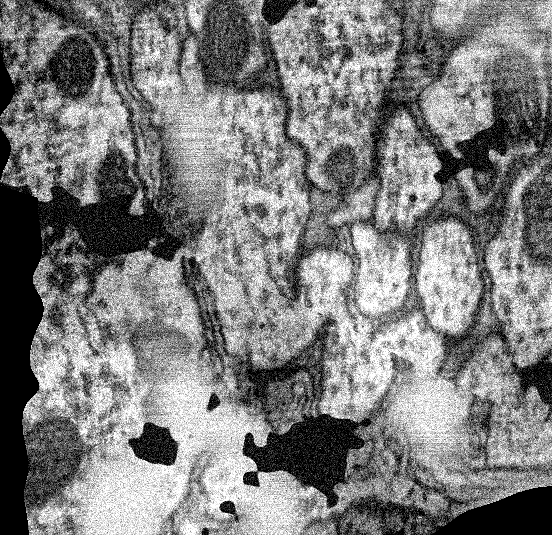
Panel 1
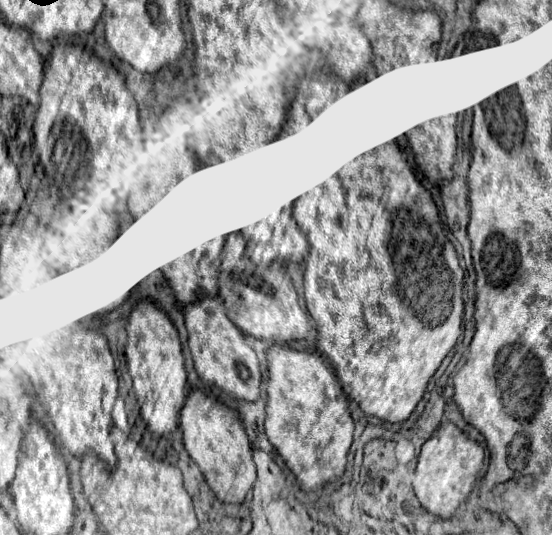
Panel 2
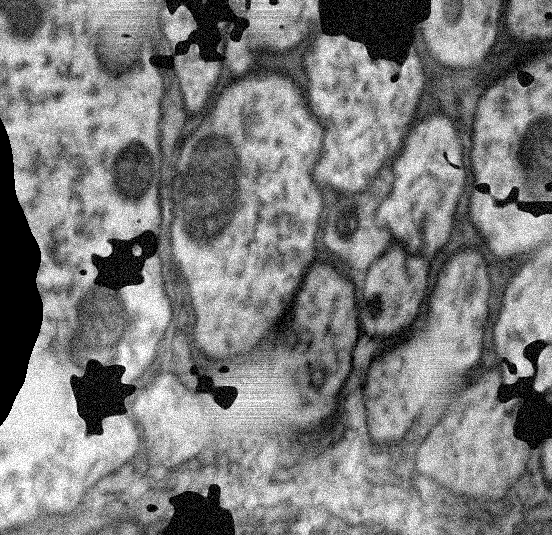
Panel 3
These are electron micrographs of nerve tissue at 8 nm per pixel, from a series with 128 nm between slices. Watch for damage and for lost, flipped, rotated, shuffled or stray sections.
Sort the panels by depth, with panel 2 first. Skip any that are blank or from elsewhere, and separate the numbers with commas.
2, 3, 1

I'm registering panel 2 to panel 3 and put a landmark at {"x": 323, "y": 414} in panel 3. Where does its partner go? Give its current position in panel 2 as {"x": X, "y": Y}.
{"x": 293, "y": 479}

